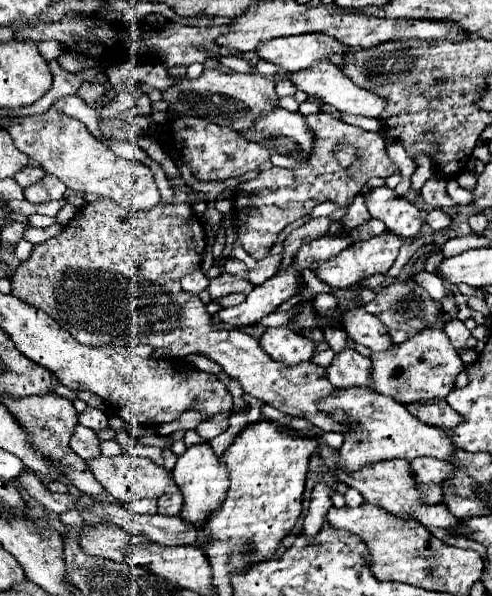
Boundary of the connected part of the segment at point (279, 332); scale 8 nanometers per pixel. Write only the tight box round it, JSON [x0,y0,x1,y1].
[260,326,316,366]

